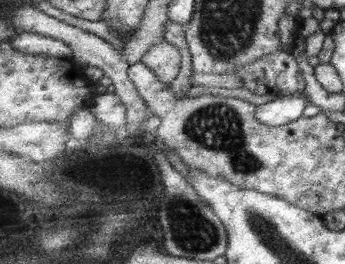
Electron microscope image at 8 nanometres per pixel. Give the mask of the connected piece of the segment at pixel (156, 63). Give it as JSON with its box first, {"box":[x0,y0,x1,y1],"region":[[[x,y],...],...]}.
{"box":[141,41,183,85],"region":[[[162,41],[154,45],[141,62],[147,65],[160,81],[171,85],[181,72],[182,60],[183,55],[178,47]]]}

